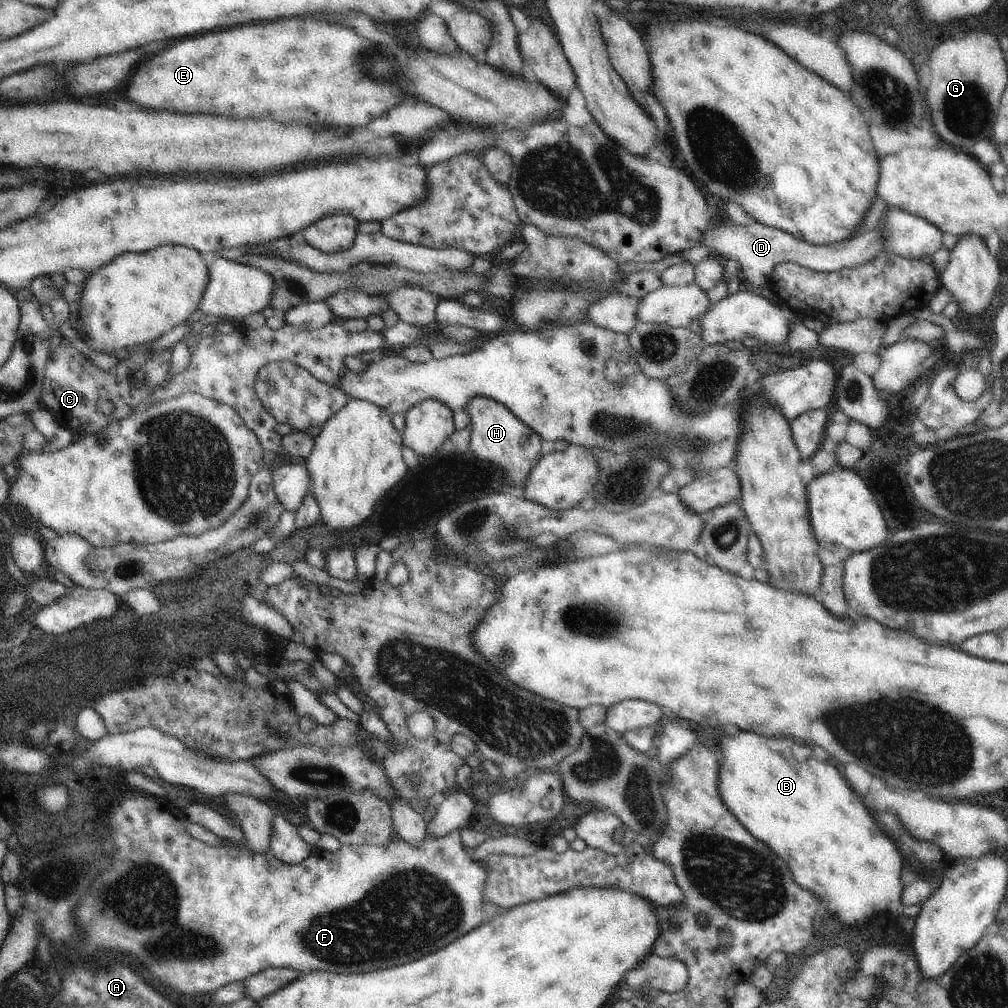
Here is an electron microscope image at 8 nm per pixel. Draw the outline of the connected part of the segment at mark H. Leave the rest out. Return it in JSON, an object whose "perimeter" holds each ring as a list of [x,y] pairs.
{"perimeter":[[[474,396],[468,402],[465,411],[470,416],[472,424],[469,449],[474,452],[476,458],[486,460],[486,462],[498,466],[504,472],[506,482],[510,484],[510,488],[515,490],[513,493],[520,493],[524,486],[526,486],[526,482],[528,482],[531,470],[545,455],[548,446],[542,441],[537,432],[533,432],[524,422],[518,420],[508,408],[498,404],[492,398]]]}

